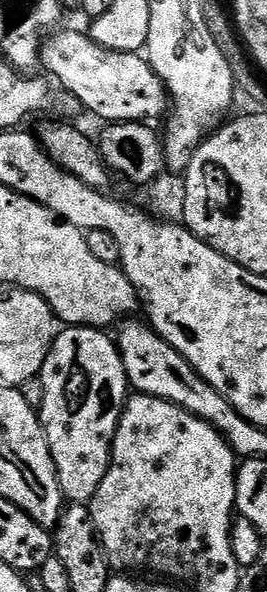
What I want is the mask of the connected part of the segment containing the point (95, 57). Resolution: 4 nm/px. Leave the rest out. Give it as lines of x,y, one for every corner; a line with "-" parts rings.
64,31
46,36
40,62
51,77
60,80
65,90
80,100
83,111
91,110
106,124
161,119
167,113
166,85
141,53
116,52
96,44
85,31

